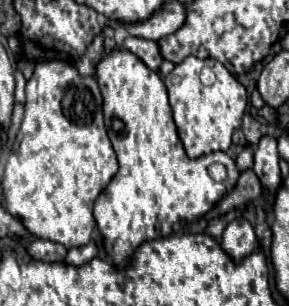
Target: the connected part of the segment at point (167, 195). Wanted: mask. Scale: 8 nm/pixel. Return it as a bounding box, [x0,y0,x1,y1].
[94,49,238,267]

